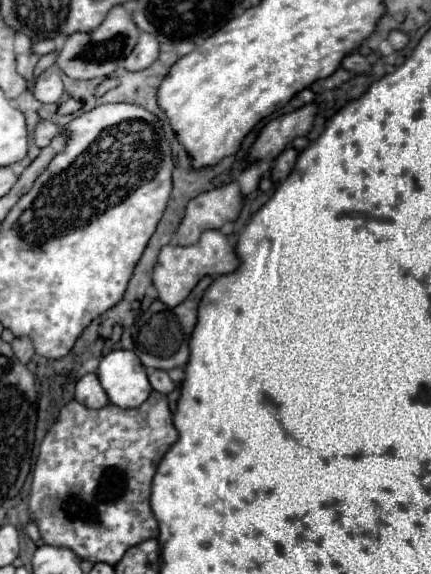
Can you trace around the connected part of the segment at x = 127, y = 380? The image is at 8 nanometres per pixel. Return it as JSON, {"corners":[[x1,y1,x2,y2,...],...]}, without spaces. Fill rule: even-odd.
{"corners":[[113,350,103,356,97,376,109,400,119,408,141,406,153,390,133,350]]}

